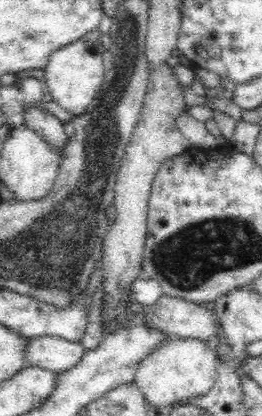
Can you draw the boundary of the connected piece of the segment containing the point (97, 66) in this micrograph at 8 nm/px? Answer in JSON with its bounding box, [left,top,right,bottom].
[44,31,105,115]

